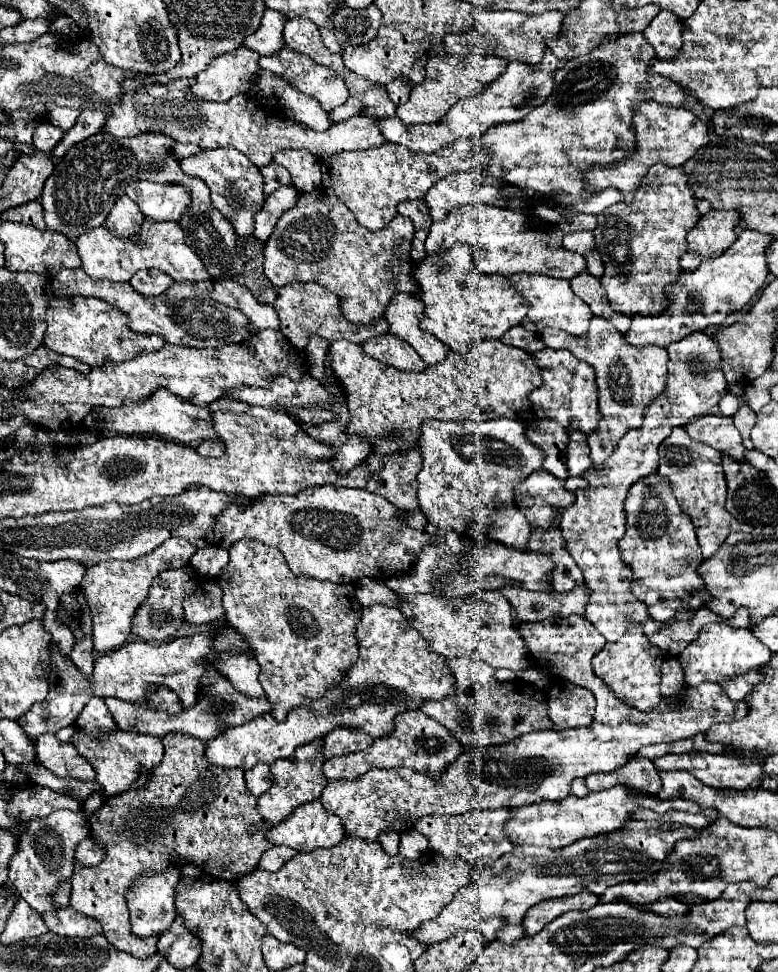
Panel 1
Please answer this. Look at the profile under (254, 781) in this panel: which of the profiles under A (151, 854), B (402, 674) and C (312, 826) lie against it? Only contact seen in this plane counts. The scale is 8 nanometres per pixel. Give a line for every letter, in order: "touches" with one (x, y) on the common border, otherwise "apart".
A: touches (247, 787)
B: touches (257, 763)
C: apart

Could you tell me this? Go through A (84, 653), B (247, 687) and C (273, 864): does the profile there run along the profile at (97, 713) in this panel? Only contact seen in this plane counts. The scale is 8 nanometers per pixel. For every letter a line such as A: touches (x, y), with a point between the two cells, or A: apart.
A: apart
B: touches (85, 704)
C: apart

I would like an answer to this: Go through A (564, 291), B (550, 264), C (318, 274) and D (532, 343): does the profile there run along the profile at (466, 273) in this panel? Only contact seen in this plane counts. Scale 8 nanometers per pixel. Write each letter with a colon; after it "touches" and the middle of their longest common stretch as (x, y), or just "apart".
A: touches (521, 296)
B: touches (472, 259)
C: touches (415, 279)
D: touches (508, 328)

